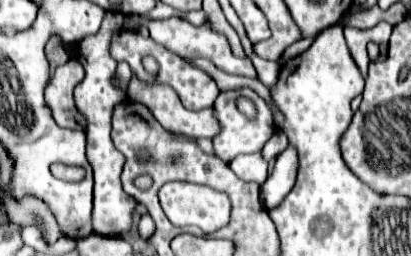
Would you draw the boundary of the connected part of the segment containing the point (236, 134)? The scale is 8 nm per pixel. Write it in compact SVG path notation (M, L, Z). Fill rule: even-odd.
M229 89L229 91L223 91L219 93L217 101L215 101L215 109L217 109L217 117L223 125L223 133L221 133L221 139L213 139L213 145L215 145L215 153L219 159L223 161L233 161L233 157L237 155L245 155L245 153L257 153L263 149L263 145L275 135L277 127L275 127L275 121L273 121L273 111L269 109L269 105L265 103L263 97L255 95L255 105L257 105L257 119L251 123L247 121L243 115L239 115L237 107L235 107L235 97L237 97L237 89Z

